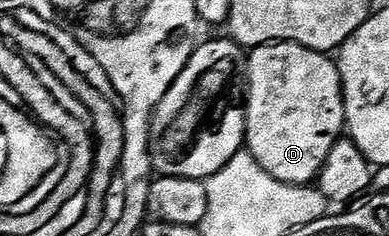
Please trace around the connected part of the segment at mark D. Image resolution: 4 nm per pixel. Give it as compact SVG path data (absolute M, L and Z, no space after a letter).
M270 42L249 51L246 76L245 149L254 157L256 164L268 172L268 176L293 186L311 185L346 130L346 105L342 99L342 81L338 75L337 61L329 53L309 50L295 42Z

